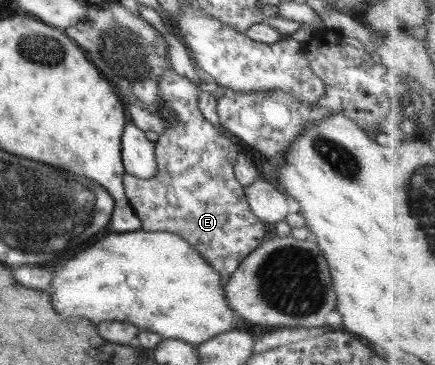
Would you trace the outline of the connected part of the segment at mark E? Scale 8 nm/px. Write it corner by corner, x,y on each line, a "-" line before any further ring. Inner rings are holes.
168,65
164,74
159,77
158,90
159,100
163,100
163,108
171,108
171,112
178,117
175,124
167,124
167,128
154,142
153,152
157,164
155,176
151,180
141,180
131,174
123,175
125,198
140,221
141,231
171,232
181,236
220,276
219,282
225,286
239,263
262,243
265,236
263,224
251,214
242,187
234,178
233,167
237,148
227,136
219,134
217,129
201,116
196,107
199,89
195,87
195,83
177,75

